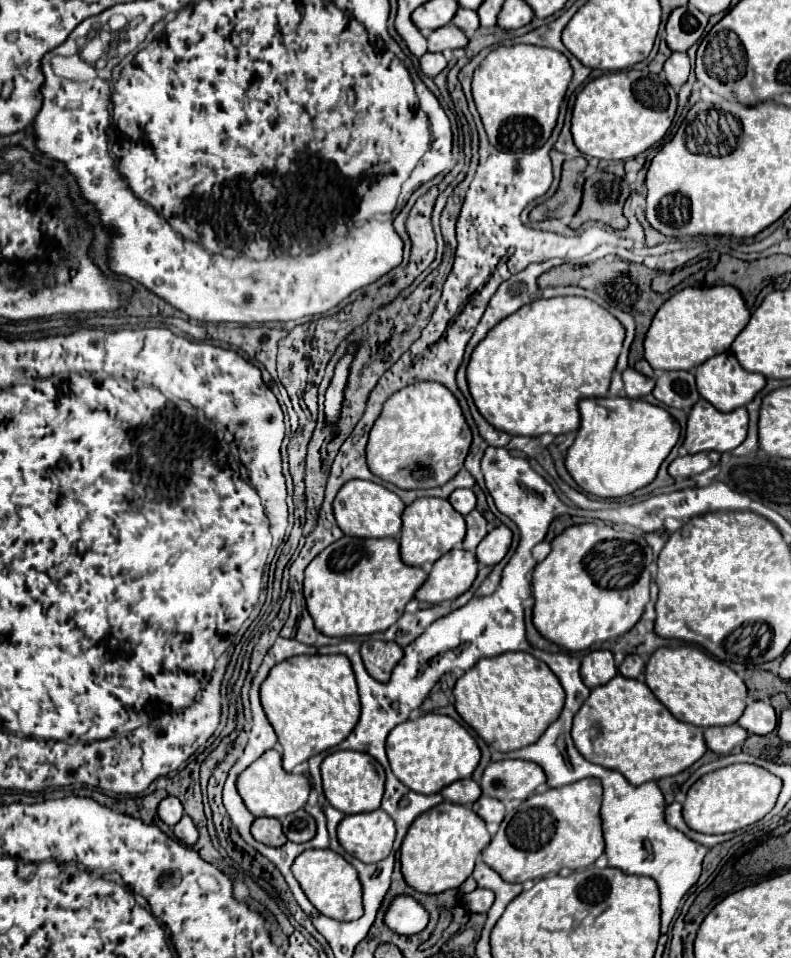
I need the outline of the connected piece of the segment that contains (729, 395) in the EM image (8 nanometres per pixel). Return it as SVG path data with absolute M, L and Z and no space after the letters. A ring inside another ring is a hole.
M722 352L718 356L712 356L710 360L706 360L704 364L698 366L698 374L696 374L696 386L702 398L706 398L716 410L722 412L732 412L740 406L746 406L748 402L754 400L754 396L766 386L766 378L762 374L750 374L746 372L740 362L736 360L734 352Z

